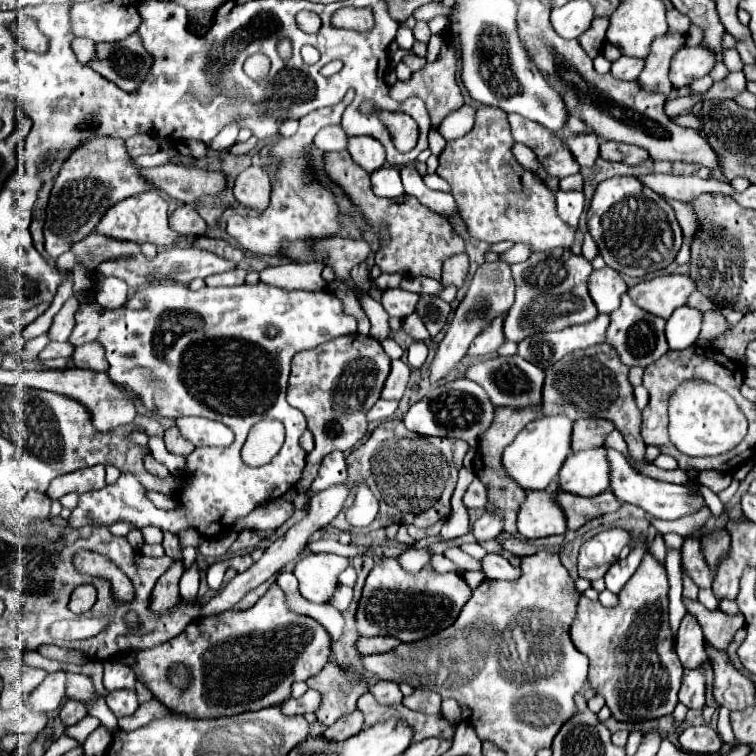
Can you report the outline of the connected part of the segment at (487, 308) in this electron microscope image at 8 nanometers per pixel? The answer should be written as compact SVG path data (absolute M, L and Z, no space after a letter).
M484 262L472 282L470 282L470 288L464 296L464 300L460 302L460 306L456 308L454 312L454 318L448 326L448 332L444 336L444 340L440 342L434 358L432 358L432 364L430 364L430 382L432 384L438 384L442 382L454 368L456 364L466 356L466 350L470 346L470 342L498 316L504 316L510 306L514 302L514 280L512 280L512 274L510 274L510 266L508 264L502 264L502 262Z

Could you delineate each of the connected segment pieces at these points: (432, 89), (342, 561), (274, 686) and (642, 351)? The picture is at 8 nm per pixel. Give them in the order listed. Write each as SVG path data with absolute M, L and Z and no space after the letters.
M445 38L436 62L432 64L426 64L422 70L418 70L408 82L396 82L392 88L390 88L390 96L400 102L402 98L410 98L410 96L418 96L426 102L426 108L430 112L430 120L432 120L432 126L438 126L442 122L442 118L452 112L452 110L458 110L462 104L464 104L464 98L462 98L462 92L460 92L460 86L458 86L458 68L460 68L460 58L458 58L458 52L454 48L454 42Z
M308 552L294 566L294 576L300 582L300 594L316 604L330 600L338 574L348 568L348 558L332 552Z
M272 584L270 590L252 608L228 610L220 616L200 618L200 626L198 620L194 620L182 634L166 640L166 654L142 652L132 668L138 680L142 680L170 710L186 714L190 718L218 718L278 706L280 702L290 698L292 682L308 680L324 668L330 652L332 642L326 628L310 616L292 612L286 606L286 594L282 592L282 588L278 584Z
M624 294L620 308L610 314L608 344L612 344L618 350L620 360L626 366L642 366L642 368L646 368L648 364L656 362L660 356L664 356L668 352L664 326L666 326L664 318L652 316L646 310L642 310L640 306L634 306L634 300L628 294Z

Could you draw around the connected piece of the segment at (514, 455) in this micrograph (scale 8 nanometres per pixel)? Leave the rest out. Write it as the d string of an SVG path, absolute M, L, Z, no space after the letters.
M554 414L554 416L542 416L532 420L518 436L516 440L504 450L502 464L522 488L530 490L542 490L546 488L554 478L558 478L558 472L572 452L570 448L570 434L572 434L574 422L566 414Z

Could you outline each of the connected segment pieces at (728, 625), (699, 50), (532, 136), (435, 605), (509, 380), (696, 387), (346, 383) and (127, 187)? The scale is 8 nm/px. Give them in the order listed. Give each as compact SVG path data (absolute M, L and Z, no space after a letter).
M684 600L686 610L694 614L704 630L706 642L710 642L714 648L726 648L734 634L744 626L742 614L726 614L722 610L708 610L700 602L688 602Z
M704 44L700 46L682 46L670 64L670 80L672 86L680 88L680 86L688 86L692 84L692 80L708 74L714 64L718 62L716 54L710 52L710 48L706 48Z
M508 114L508 122L512 126L512 136L516 142L528 146L538 156L540 164L544 164L546 172L556 178L564 178L570 174L576 174L580 170L578 162L566 150L566 146L544 126L526 120L518 114Z
M382 558L364 582L356 608L356 630L360 636L394 636L400 642L416 642L448 628L470 600L470 594L472 590L464 578L454 572L440 574L432 564L410 572L396 558Z
M510 356L510 358L494 358L494 360L486 360L486 362L476 362L466 370L466 378L474 380L476 384L480 384L486 394L490 396L494 406L514 406L514 408L524 408L530 404L538 404L540 402L540 390L542 390L542 382L544 382L544 372L534 366L532 362L520 358L520 356Z
M688 382L670 396L670 440L682 454L707 457L732 450L746 436L748 422L732 396L714 384Z
M362 334L338 336L314 350L302 350L292 358L292 372L288 384L288 404L298 408L314 434L314 450L306 458L298 492L306 492L316 478L320 462L334 450L352 450L368 432L368 410L380 398L384 380L390 372L390 358L380 342Z
M90 138L90 142L82 142L64 162L50 194L44 222L46 252L58 258L70 250L72 244L90 234L110 206L144 190L150 190L150 186L142 182L138 168L130 164L130 156L120 138Z

